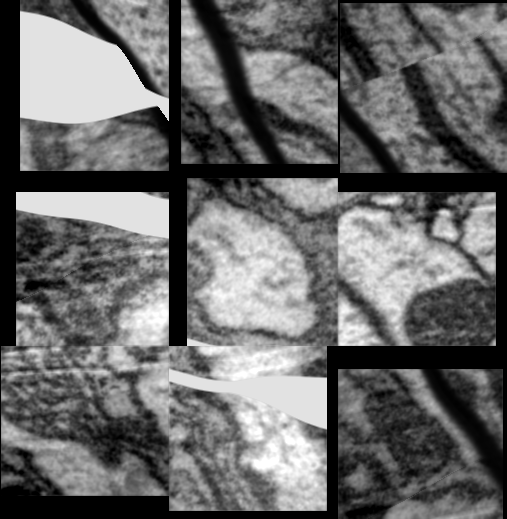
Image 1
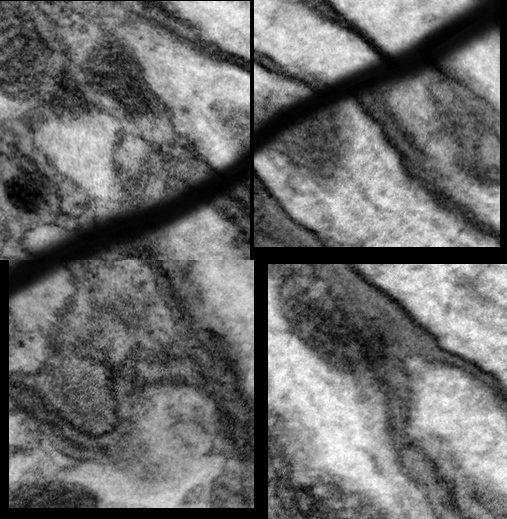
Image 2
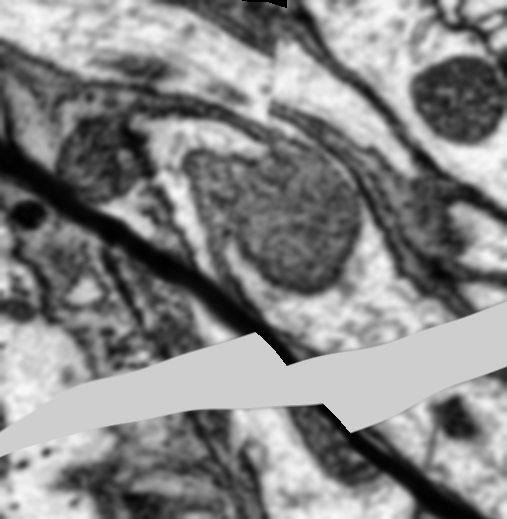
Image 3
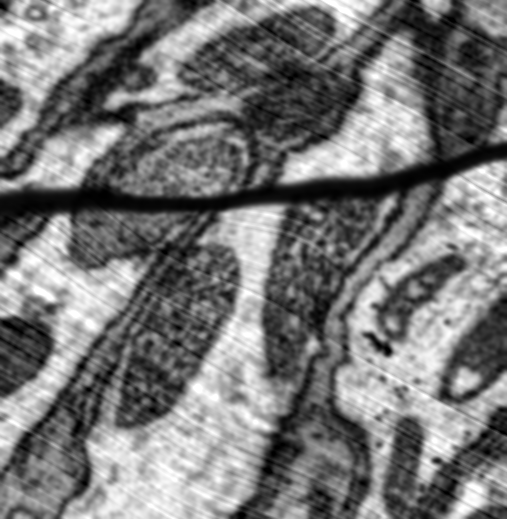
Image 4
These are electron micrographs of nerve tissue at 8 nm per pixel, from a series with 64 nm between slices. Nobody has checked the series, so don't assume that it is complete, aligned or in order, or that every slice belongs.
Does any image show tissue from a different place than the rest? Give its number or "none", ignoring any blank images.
none

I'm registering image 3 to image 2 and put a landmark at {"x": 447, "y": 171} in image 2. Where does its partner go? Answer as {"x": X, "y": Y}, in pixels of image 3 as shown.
{"x": 439, "y": 270}

